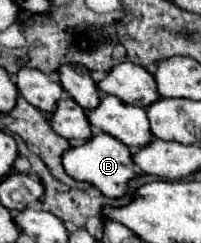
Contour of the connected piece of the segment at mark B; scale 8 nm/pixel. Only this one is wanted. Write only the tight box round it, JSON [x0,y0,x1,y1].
[62,132,136,198]

